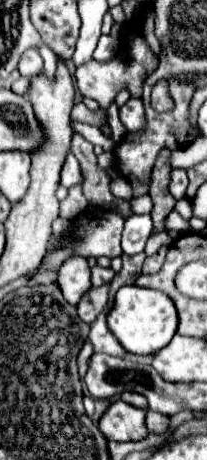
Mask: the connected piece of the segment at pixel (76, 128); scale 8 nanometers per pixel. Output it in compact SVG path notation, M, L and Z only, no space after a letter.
M71 120L71 128L73 128L73 132L81 134L81 136L83 136L87 142L91 142L93 146L101 146L101 148L105 148L105 150L113 150L113 148L115 148L115 142L109 140L109 138L105 138L105 136L101 134L101 130L95 128L95 126L91 126L91 124Z

